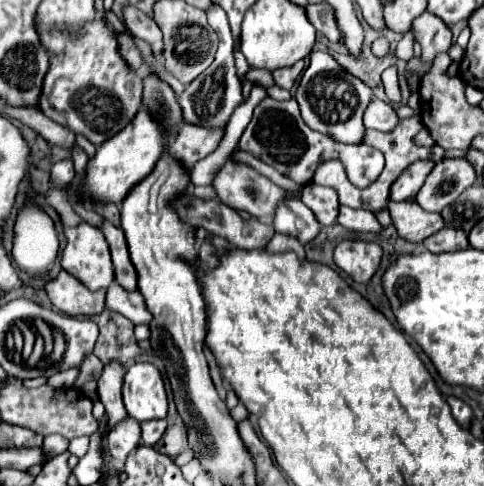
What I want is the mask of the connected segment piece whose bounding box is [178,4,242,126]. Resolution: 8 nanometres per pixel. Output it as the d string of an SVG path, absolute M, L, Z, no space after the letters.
M210 4L208 8L208 24L214 28L214 32L220 38L220 48L216 52L216 60L202 72L192 84L186 86L186 90L178 96L178 102L184 112L184 120L192 124L202 124L202 126L218 126L218 124L228 124L228 118L232 110L242 102L242 84L236 76L234 68L234 40L230 34L230 24L226 12L218 4Z

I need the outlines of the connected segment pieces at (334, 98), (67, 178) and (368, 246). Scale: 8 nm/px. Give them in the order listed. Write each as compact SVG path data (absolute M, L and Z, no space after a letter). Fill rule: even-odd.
M312 52L310 54L310 66L306 68L306 72L300 80L300 86L296 90L296 100L300 104L304 122L312 130L326 134L344 144L360 144L362 142L362 138L366 134L362 118L364 118L368 104L372 102L372 90L360 78L356 78L348 70L344 70L328 52ZM340 102L348 104L348 108L352 110L348 120L338 120L338 114L342 112L338 106Z
M66 158L66 160L60 160L60 162L56 162L52 166L52 176L50 178L54 178L54 180L50 180L50 182L54 186L66 186L66 184L72 182L74 174L76 174L74 172L74 164L72 164L70 158Z
M344 240L334 248L334 262L354 282L368 284L382 262L382 246L364 240Z

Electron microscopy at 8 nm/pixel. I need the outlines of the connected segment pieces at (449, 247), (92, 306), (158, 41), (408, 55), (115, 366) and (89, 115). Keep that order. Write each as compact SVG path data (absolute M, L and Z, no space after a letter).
M442 228L440 232L428 236L424 240L424 248L430 252L456 252L456 250L466 250L468 244L468 236L466 232L462 232L460 228Z
M60 272L58 278L50 280L46 284L46 294L50 302L70 314L70 316L94 316L104 310L104 300L106 300L106 290L88 290L82 286L82 282L68 272Z
M124 6L124 24L134 36L146 40L154 52L162 52L162 32L148 14L136 6Z
M412 30L406 32L406 34L402 36L402 40L400 40L400 48L396 50L396 56L398 56L400 60L404 60L404 62L410 62L410 60L414 58L414 42L416 42L414 32L412 32Z
M112 362L112 364L104 366L104 372L102 372L100 382L98 382L100 402L106 408L110 428L114 428L116 424L120 424L122 420L128 418L128 412L122 404L122 394L120 394L122 378L124 378L124 366L120 366L118 362Z
M96 20L94 24L88 24L78 40L66 48L62 56L52 58L50 72L46 74L42 96L40 96L40 110L54 122L66 126L68 130L76 134L84 134L94 146L102 144L102 140L108 140L114 136L114 132L120 132L138 112L142 98L142 78L132 72L126 62L118 54L118 42L114 32L106 26L104 20Z

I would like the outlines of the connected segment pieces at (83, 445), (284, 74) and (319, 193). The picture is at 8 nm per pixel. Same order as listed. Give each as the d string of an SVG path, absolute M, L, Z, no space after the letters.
M88 436L74 438L69 443L68 451L70 454L81 458L86 454L89 448L89 442L90 440Z
M298 60L298 62L296 62L294 66L290 66L290 68L278 68L278 70L274 70L272 76L274 76L274 80L276 80L276 84L278 84L280 88L292 90L294 84L296 84L296 80L298 80L298 76L300 76L300 72L302 72L302 68L304 68L304 60Z
M306 184L300 194L302 202L316 214L318 222L322 226L330 226L336 222L338 216L338 196L332 188L318 186L318 184Z

